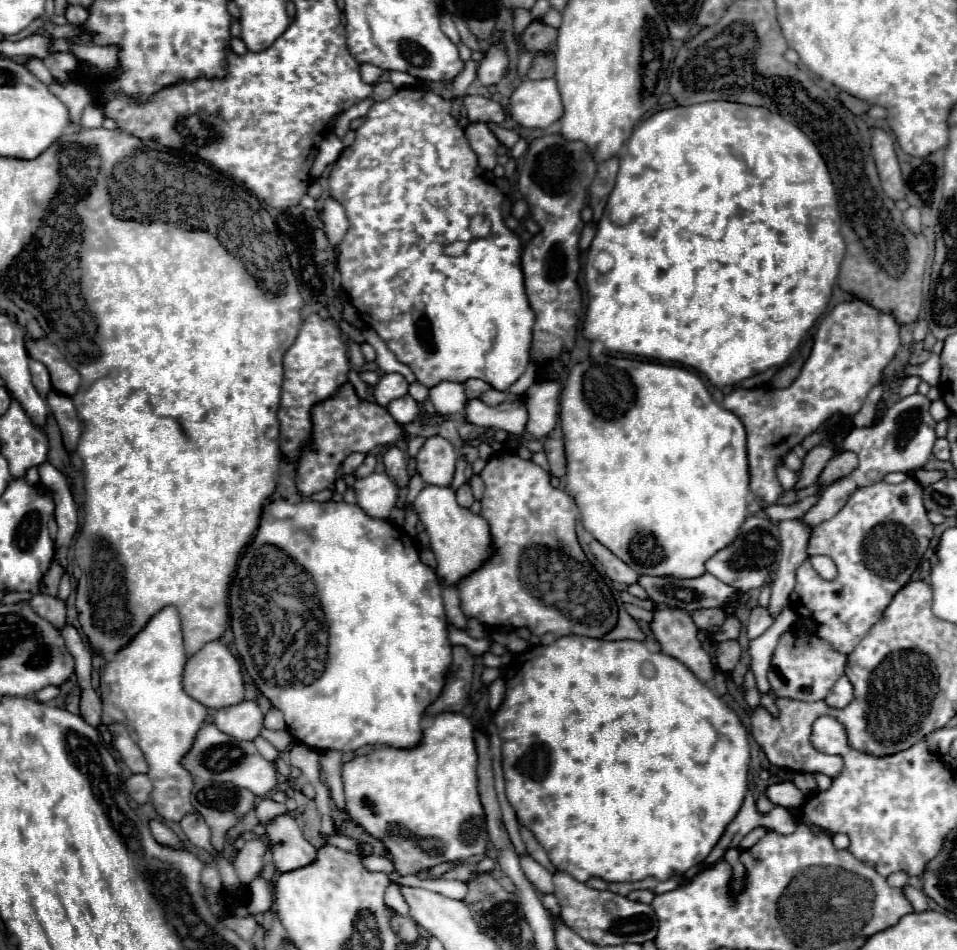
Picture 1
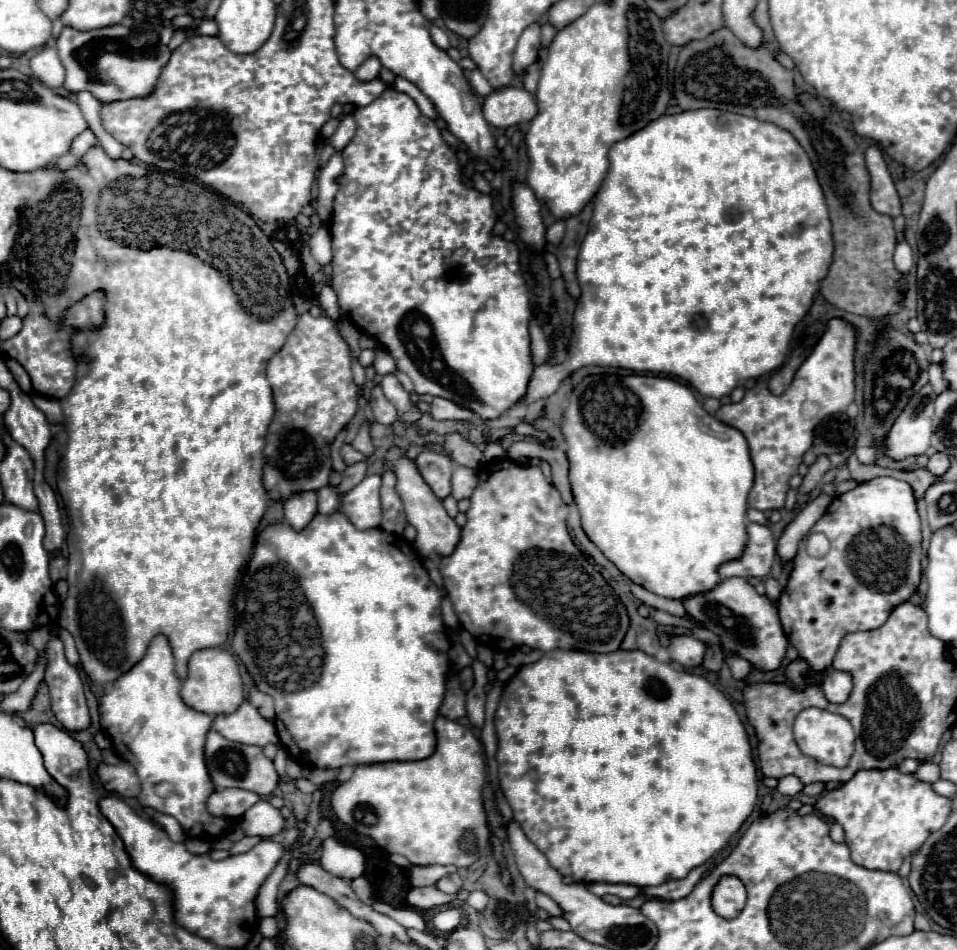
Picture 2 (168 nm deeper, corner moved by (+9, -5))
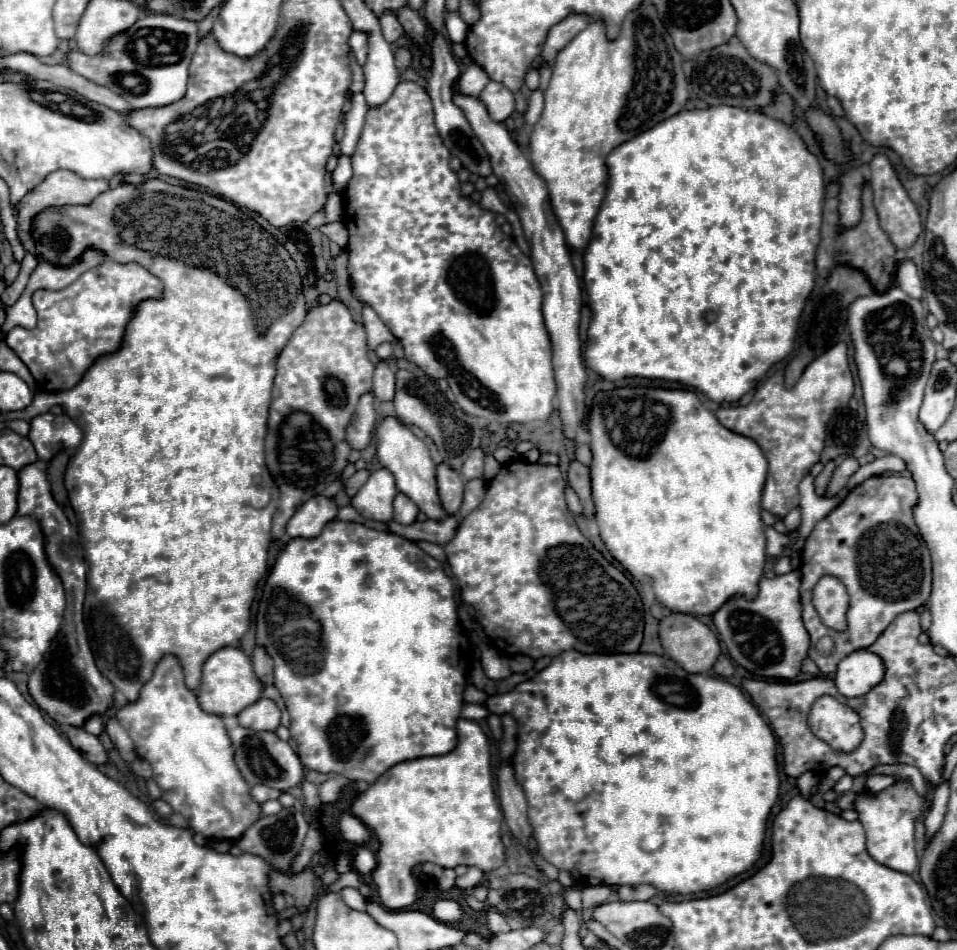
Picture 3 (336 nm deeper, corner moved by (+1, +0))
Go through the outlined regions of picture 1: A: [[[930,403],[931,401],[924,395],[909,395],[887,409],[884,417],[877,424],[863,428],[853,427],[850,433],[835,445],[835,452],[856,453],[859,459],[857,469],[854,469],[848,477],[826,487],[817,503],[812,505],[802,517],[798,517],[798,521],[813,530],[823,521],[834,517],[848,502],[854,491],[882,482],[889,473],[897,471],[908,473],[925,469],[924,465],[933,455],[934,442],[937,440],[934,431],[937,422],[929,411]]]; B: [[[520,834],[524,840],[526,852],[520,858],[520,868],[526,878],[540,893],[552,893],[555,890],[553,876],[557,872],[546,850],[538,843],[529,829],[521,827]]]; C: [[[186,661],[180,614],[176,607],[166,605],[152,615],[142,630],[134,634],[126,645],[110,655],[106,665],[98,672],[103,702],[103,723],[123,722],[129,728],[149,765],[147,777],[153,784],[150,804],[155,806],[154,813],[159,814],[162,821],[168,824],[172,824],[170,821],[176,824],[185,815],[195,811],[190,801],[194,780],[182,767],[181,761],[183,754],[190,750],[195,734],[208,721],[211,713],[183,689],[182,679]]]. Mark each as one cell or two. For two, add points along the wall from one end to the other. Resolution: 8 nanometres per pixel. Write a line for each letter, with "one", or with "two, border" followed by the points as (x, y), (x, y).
A: one
B: two, border (527, 854), (540, 863), (553, 875)
C: one

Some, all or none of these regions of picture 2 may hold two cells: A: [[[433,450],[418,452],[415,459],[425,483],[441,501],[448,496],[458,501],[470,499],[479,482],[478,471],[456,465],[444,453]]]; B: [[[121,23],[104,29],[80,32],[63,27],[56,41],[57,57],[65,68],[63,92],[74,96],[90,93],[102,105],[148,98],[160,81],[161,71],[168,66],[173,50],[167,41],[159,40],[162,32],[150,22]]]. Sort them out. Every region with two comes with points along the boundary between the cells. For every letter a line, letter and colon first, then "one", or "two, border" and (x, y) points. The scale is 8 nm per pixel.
A: two, border (455, 464), (451, 470), (450, 495)
B: one

